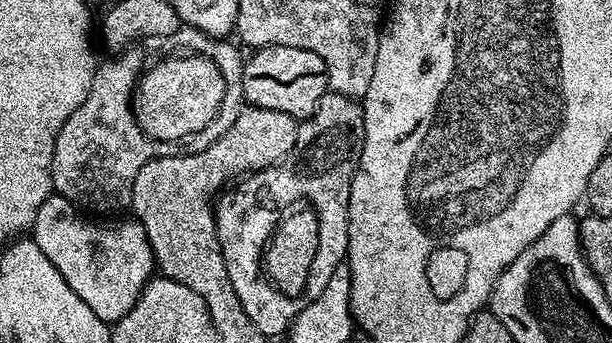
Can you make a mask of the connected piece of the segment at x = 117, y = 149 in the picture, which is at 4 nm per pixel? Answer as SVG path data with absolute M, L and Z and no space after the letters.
M121 56L114 64L98 63L89 96L69 115L67 122L63 122L55 138L52 191L56 195L66 196L78 206L90 204L105 212L101 214L117 214L120 208L128 209L132 205L135 178L142 166L155 155L154 141L145 135L133 116L131 97L138 77L137 60L133 56Z

